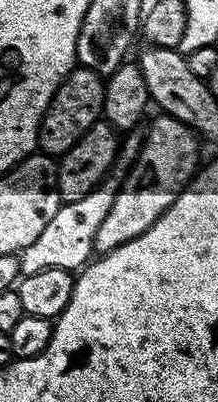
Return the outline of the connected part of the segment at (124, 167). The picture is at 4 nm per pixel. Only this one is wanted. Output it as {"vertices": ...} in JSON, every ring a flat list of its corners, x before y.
{"vertices":[[139,123,121,138,114,166,104,175,104,179,88,195,75,201,67,201,48,219,48,227,40,231,40,236,20,254,20,269,23,274,49,269,69,269,78,271,91,260,94,253,96,231,100,231,100,223,112,211,112,203,116,203,116,195,122,189,131,167,142,153,142,145,146,141,147,126]]}

